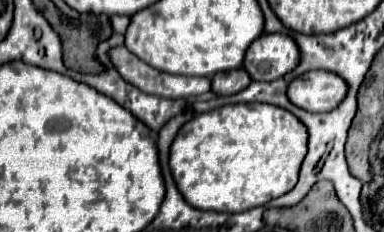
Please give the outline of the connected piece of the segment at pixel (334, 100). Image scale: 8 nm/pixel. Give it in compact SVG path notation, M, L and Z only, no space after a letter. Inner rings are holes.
M311 70L295 78L287 88L287 98L307 112L329 112L333 110L347 92L347 84L325 70Z

